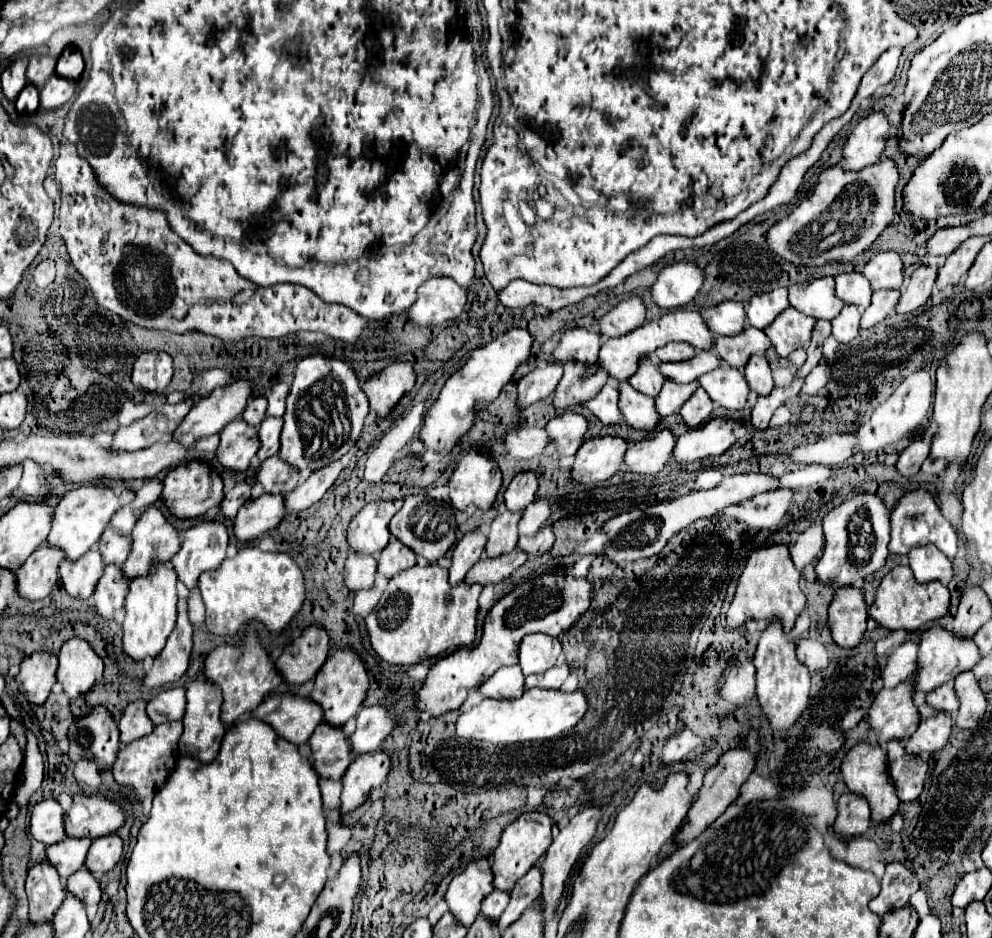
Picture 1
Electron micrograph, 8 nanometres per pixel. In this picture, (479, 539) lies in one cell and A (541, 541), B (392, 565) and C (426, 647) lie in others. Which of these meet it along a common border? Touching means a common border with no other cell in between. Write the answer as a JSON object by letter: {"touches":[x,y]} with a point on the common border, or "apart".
{"A":"apart","B":"apart","C":{"touches":[450,582]}}

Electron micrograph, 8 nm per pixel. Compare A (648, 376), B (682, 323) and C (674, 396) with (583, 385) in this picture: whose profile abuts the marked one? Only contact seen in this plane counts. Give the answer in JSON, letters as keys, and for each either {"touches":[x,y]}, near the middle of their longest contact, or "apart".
{"A":"apart","B":{"touches":[606,371]},"C":"apart"}

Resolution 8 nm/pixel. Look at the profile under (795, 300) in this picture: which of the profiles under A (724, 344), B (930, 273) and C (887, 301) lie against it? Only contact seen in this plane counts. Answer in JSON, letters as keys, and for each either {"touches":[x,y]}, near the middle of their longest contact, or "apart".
{"A":"apart","B":"apart","C":"apart"}

